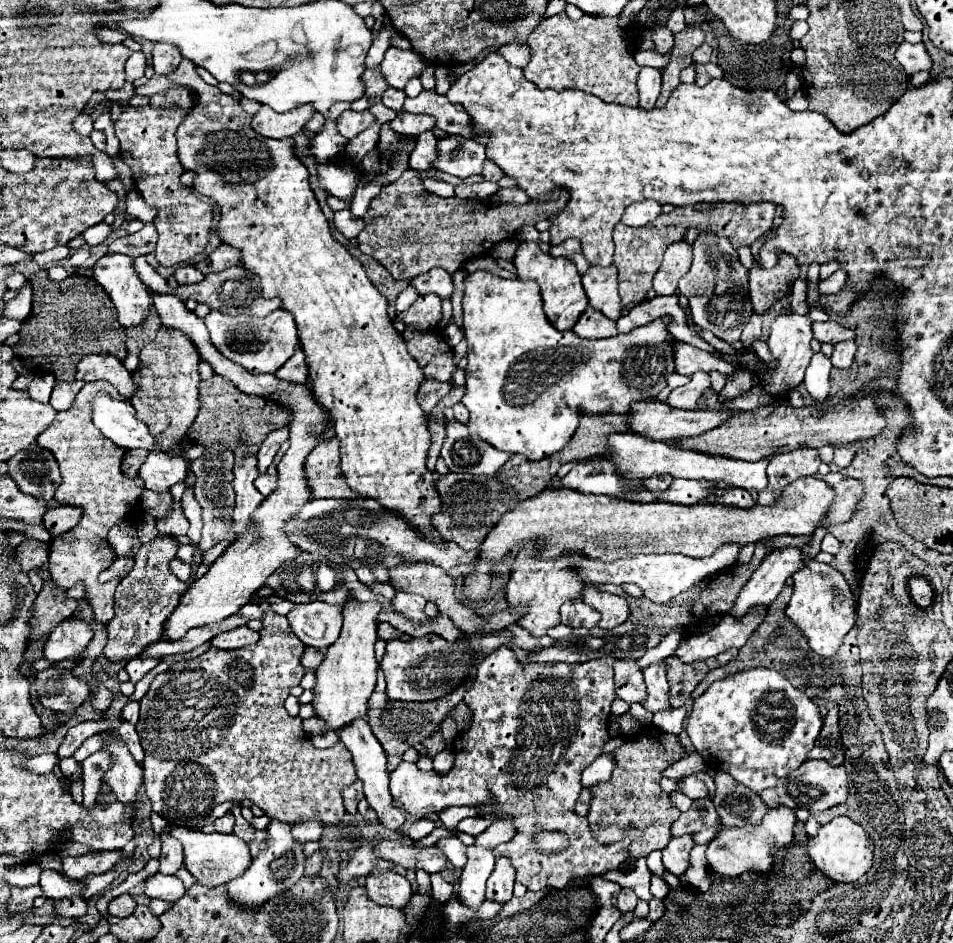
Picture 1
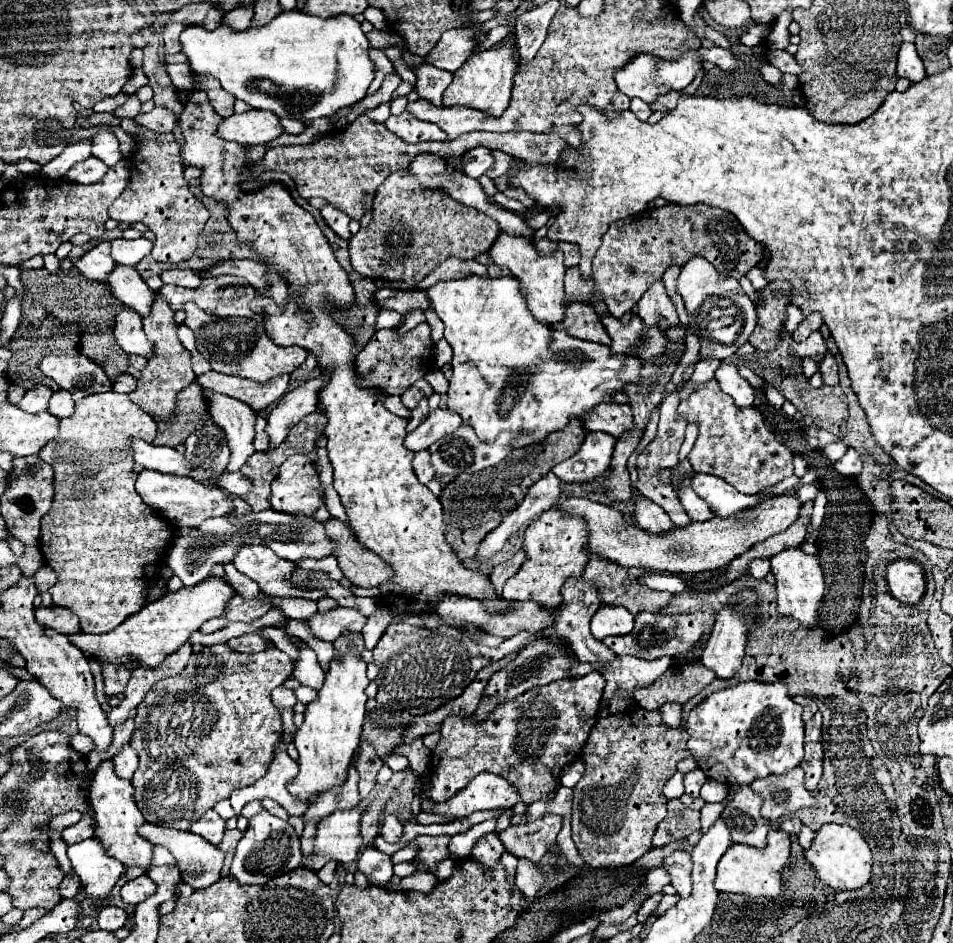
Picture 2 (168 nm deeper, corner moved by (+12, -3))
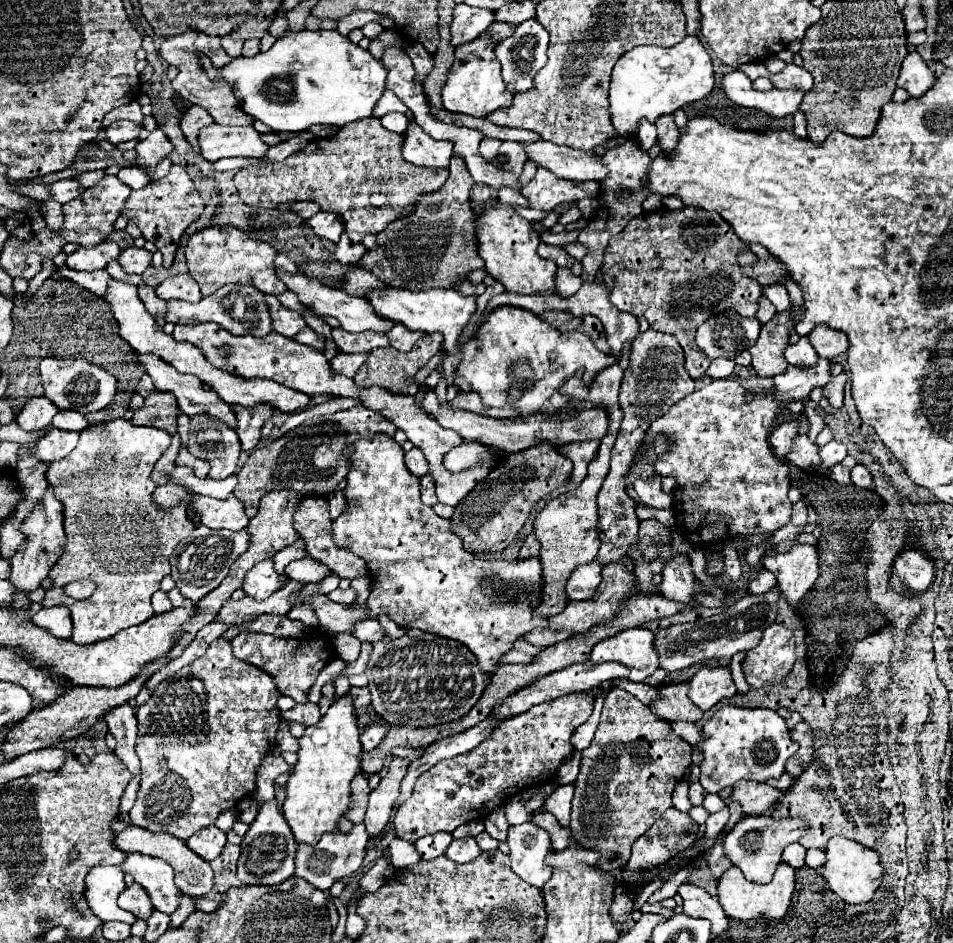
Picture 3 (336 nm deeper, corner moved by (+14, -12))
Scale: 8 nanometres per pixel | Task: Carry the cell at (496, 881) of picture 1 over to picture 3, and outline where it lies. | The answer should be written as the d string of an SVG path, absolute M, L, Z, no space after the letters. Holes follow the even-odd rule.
M486 831L480 833L480 835L476 835L476 843L478 843L478 847L482 851L494 851L498 847L498 841L494 837L490 837Z

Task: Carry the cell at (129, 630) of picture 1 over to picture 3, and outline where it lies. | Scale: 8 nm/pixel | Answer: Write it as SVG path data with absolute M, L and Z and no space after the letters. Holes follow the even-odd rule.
M124 703L118 707L112 707L106 711L106 723L110 733L116 737L116 749L114 753L126 763L132 775L140 773L140 759L134 751L134 741L136 741L136 715L134 709Z

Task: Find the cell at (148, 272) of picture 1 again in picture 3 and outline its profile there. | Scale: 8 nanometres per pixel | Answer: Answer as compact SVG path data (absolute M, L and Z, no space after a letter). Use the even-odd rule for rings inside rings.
M222 287L214 295L204 297L198 303L186 303L180 299L170 299L166 301L166 321L170 323L202 323L202 321L214 321L226 331L234 335L254 335L254 337L264 337L272 331L272 319L268 313L268 307L264 303L264 295L250 287Z

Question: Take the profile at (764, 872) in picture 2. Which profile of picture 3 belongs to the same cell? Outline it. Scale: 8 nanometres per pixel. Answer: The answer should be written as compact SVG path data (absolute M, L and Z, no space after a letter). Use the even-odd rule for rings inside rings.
M784 861L776 867L772 883L768 883L768 885L750 883L742 875L742 871L738 871L738 867L734 867L734 865L728 871L724 871L724 875L718 879L718 901L724 909L724 913L738 921L750 921L750 919L758 919L758 917L782 919L790 907L792 891L794 891L794 869ZM778 897L784 897L784 899L778 899Z

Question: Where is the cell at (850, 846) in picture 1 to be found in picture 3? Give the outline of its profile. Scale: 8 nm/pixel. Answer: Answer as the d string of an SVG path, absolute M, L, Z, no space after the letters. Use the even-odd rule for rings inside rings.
M832 837L824 849L826 853L826 863L822 865L820 873L826 879L828 887L848 905L858 905L858 903L866 903L874 897L874 891L880 885L880 877L884 873L882 865L880 865L880 857L878 853L874 853L872 849L846 839L846 837Z

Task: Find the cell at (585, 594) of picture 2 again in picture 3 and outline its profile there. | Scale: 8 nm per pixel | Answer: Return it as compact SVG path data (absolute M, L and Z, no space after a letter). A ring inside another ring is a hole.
M588 563L572 571L568 583L566 583L566 595L569 600L589 600L594 597L598 585L600 585L600 569L598 563Z

